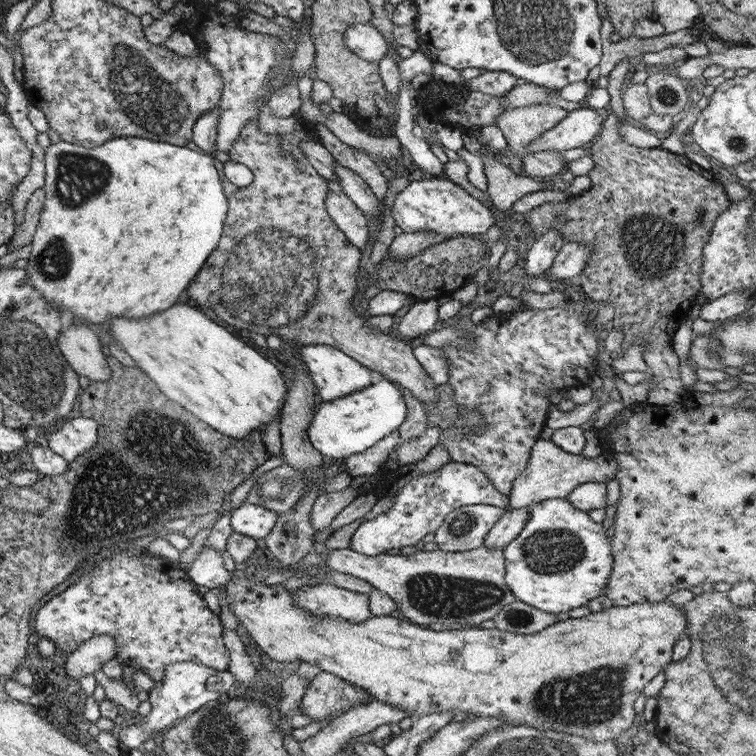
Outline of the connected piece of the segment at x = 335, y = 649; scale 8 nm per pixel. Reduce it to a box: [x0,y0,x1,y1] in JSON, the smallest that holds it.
[223,573,689,741]

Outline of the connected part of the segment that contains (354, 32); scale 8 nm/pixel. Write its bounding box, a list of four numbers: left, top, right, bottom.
[343,23,388,64]

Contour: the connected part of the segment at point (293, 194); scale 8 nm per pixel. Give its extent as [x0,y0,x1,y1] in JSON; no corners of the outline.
[188,118,438,403]

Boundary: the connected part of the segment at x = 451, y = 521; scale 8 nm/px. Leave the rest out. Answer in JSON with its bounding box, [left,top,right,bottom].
[433,505,510,551]

